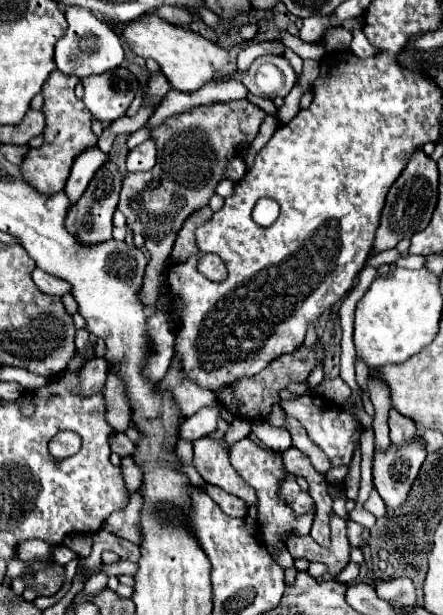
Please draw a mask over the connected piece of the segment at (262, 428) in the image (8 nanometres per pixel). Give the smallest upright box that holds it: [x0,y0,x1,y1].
[251,421,292,449]

